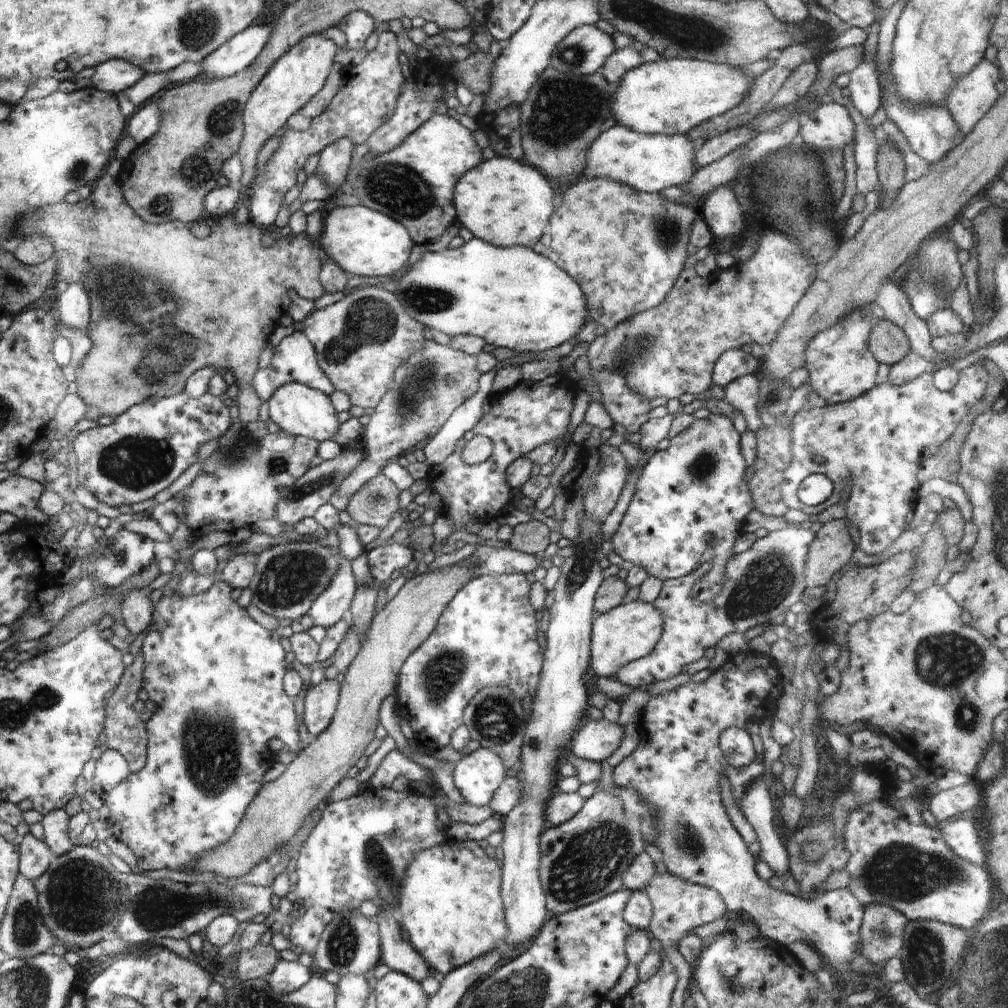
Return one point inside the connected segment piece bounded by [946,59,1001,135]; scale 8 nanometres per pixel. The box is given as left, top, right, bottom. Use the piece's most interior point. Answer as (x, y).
(975, 93)

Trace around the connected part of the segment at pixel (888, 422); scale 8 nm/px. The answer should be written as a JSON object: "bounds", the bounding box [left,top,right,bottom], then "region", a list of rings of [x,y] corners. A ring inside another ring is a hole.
{"bounds":[779,362,991,557],"region":[[[967,362],[958,371],[958,383],[948,391],[940,391],[934,385],[933,373],[924,373],[902,386],[884,382],[858,396],[840,404],[827,404],[824,407],[810,406],[807,402],[796,412],[791,420],[792,445],[791,462],[783,471],[783,482],[779,485],[781,500],[788,509],[802,510],[807,515],[818,515],[831,506],[836,506],[841,500],[840,496],[846,486],[850,487],[850,495],[846,500],[846,516],[861,533],[857,548],[868,556],[879,557],[884,555],[888,547],[908,528],[906,518],[917,504],[918,471],[921,466],[922,450],[926,446],[940,448],[947,438],[956,432],[960,420],[968,414],[973,404],[980,402],[991,375],[979,362]],[[812,456],[822,457],[822,462],[814,462]],[[819,473],[830,480],[834,486],[832,495],[828,500],[818,506],[802,506],[797,498],[797,489],[800,482]]]}

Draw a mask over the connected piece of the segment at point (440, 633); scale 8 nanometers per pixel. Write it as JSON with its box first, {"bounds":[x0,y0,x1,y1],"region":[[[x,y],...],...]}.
{"bounds":[395,574,544,754],"region":[[[525,574],[481,575],[464,584],[448,602],[438,618],[434,632],[401,666],[395,688],[399,712],[404,713],[417,742],[433,754],[449,745],[452,733],[463,724],[463,712],[477,692],[488,686],[506,685],[520,700],[528,695],[534,699],[534,692],[540,680],[544,662],[538,644],[540,616],[529,601],[531,584]]]}

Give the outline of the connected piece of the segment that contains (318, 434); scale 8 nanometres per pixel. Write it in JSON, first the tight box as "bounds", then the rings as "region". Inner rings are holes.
{"bounds":[268,382,340,442],"region":[[[288,382],[276,388],[276,392],[268,399],[268,416],[278,424],[280,430],[286,431],[289,435],[305,436],[324,442],[332,440],[338,434],[340,420],[329,396],[324,392],[304,386],[298,382]]]}

